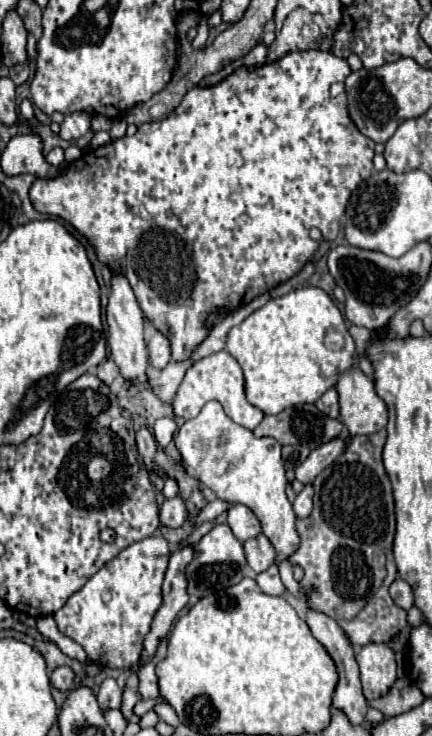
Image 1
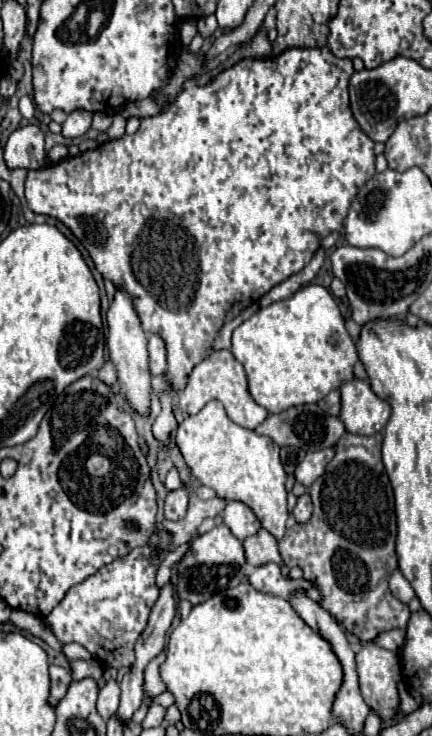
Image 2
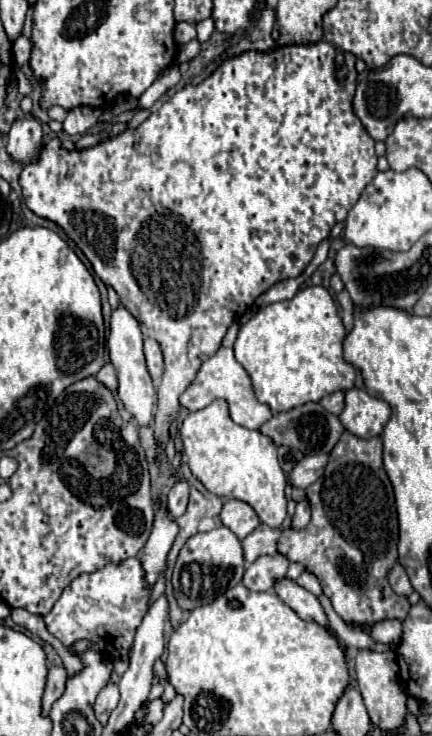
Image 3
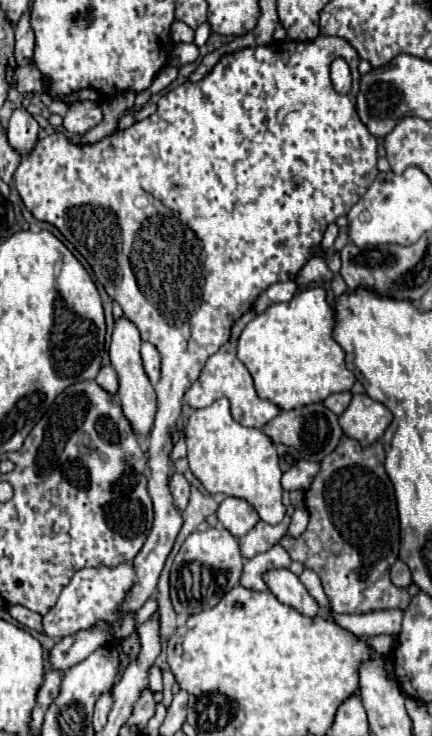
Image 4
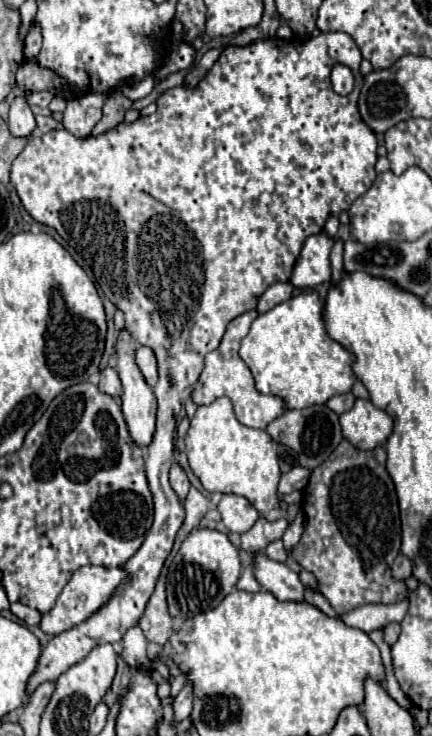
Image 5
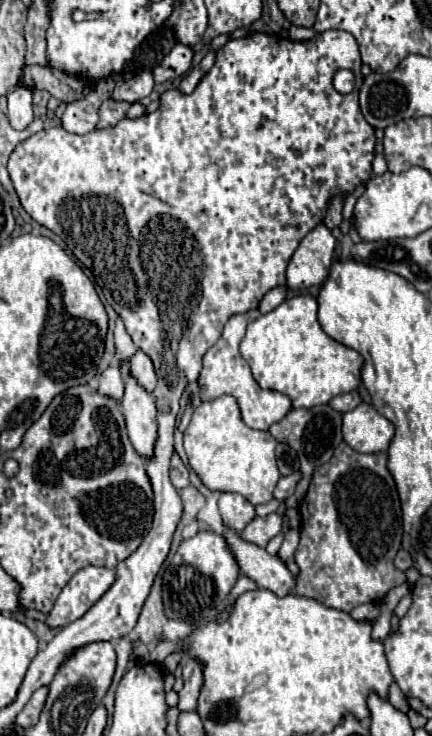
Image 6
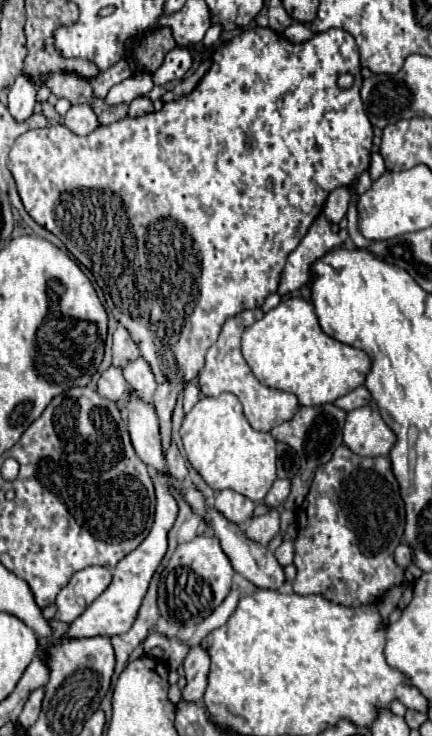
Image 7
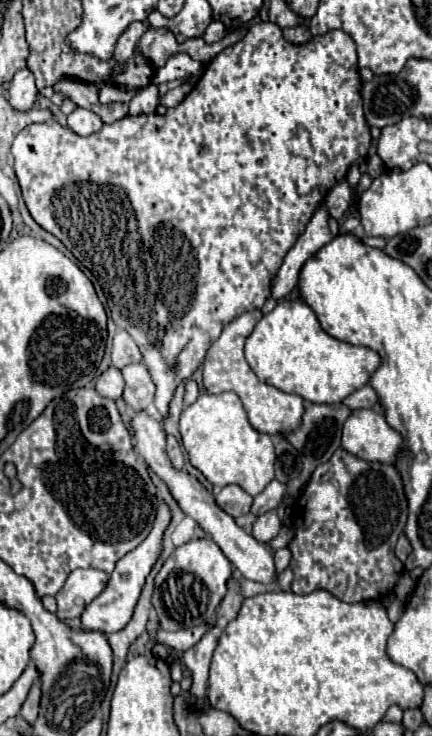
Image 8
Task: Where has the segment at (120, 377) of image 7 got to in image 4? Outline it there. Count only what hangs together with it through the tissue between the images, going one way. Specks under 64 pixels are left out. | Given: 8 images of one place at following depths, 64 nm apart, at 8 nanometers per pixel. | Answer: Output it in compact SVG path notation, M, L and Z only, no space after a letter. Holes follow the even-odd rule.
M104 366L98 376L96 376L96 382L110 394L116 394L118 392L118 378L116 378L116 372L112 366Z

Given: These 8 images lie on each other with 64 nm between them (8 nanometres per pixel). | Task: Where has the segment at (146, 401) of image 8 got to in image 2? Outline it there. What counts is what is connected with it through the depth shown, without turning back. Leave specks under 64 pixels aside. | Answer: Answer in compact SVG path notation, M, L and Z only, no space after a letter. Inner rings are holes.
M152 334L148 340L148 352L150 352L150 372L152 374L162 374L166 372L166 348L164 348L164 340L160 340L160 336Z

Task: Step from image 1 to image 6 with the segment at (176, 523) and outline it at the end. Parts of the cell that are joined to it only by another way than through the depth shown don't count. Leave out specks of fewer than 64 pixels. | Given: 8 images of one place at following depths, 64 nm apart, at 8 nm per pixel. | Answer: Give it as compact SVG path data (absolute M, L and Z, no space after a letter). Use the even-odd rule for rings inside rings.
M178 454L172 456L172 464L170 464L170 480L174 484L174 488L182 490L186 486L190 486L190 480L188 480L188 470L186 466L182 464L182 460L178 458Z

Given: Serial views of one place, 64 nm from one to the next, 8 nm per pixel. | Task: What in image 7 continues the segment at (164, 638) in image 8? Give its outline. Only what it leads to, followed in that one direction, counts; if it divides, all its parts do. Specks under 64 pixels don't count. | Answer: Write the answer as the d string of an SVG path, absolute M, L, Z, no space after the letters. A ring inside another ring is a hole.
M232 588L232 592L226 596L226 600L212 612L212 616L208 616L198 628L196 628L196 632L194 632L194 636L186 642L188 646L198 646L200 644L200 640L208 634L208 632L212 632L214 628L220 628L220 626L224 626L226 622L228 622L228 618L232 616L232 612L236 610L236 604L238 604L238 598L240 598L240 588Z

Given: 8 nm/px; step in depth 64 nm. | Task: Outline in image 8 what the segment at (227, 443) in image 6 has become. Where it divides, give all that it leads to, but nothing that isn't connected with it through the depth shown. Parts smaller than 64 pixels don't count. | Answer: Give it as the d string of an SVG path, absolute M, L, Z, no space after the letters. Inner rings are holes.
M234 392L200 394L198 400L184 408L180 416L180 434L188 452L190 464L198 468L212 486L224 488L238 484L250 496L258 496L270 480L274 480L274 442L270 434L252 428L244 406Z

